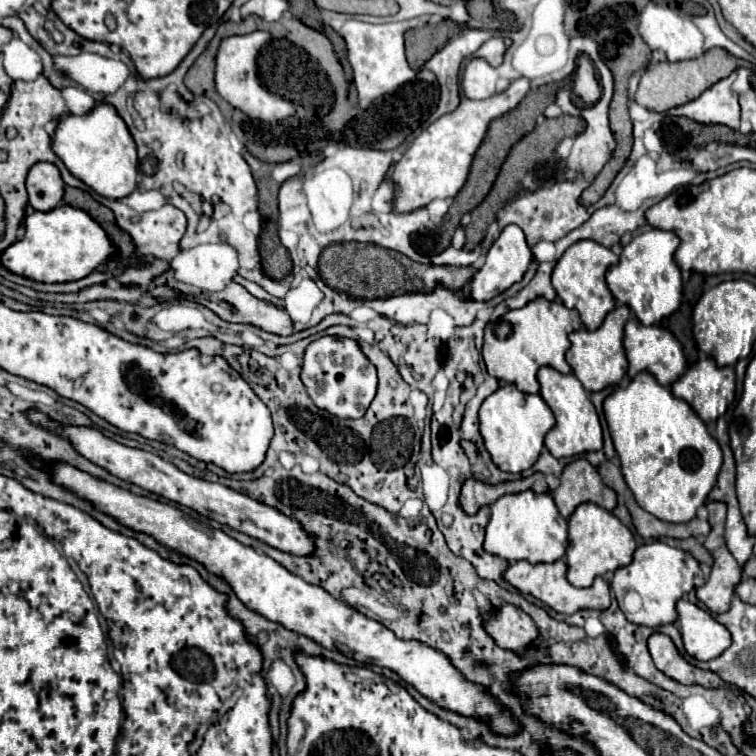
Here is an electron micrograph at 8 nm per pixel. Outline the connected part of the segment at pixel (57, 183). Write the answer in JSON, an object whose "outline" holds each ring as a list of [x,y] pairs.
{"outline":[[[36,162],[28,172],[26,190],[28,190],[28,204],[34,210],[46,212],[54,210],[62,202],[64,182],[54,164]]]}

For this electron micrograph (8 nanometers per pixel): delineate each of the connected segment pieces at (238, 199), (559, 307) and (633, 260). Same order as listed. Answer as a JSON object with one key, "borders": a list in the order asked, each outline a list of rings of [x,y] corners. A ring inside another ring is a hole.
{"borders":[[[[130,76],[120,86],[118,92],[104,96],[104,102],[112,104],[118,112],[118,116],[126,122],[126,126],[136,142],[138,156],[142,156],[142,158],[138,158],[140,160],[140,190],[160,190],[172,206],[180,208],[186,214],[188,228],[180,240],[180,248],[188,250],[198,244],[220,242],[222,228],[218,226],[218,222],[210,220],[208,228],[204,232],[200,232],[198,230],[200,214],[184,198],[182,190],[200,194],[202,204],[204,204],[204,214],[210,218],[212,218],[212,210],[210,210],[212,196],[218,196],[230,210],[256,210],[258,190],[256,190],[256,184],[254,184],[254,178],[250,174],[246,160],[238,152],[234,152],[234,148],[230,144],[230,130],[228,130],[228,124],[226,124],[222,112],[218,110],[218,106],[206,98],[206,104],[210,106],[212,114],[198,118],[194,122],[180,120],[174,112],[164,114],[160,110],[160,98],[156,92],[164,90],[166,86],[168,86],[166,76],[154,78],[154,80],[142,80],[138,76]],[[132,108],[136,110],[138,118],[142,120],[140,126],[134,124]]],[[[536,298],[518,310],[510,310],[496,322],[488,322],[484,328],[484,362],[490,376],[516,384],[526,394],[538,392],[536,372],[540,366],[554,366],[558,372],[568,374],[566,350],[570,348],[568,334],[582,328],[582,320],[576,310],[566,308],[560,302]]],[[[658,228],[646,230],[644,234],[632,238],[624,246],[620,254],[620,262],[612,266],[606,274],[606,282],[612,296],[620,304],[628,306],[644,326],[656,324],[662,318],[670,316],[672,312],[678,310],[682,302],[682,274],[674,260],[674,252],[678,244],[680,238],[674,232],[658,230]]]]}

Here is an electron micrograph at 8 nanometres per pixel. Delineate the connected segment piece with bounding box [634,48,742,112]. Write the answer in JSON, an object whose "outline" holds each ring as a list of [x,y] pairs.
{"outline":[[[712,48],[704,52],[700,58],[686,60],[686,62],[658,62],[654,66],[648,66],[646,72],[642,74],[634,100],[652,112],[666,112],[670,108],[682,106],[698,98],[704,90],[708,90],[712,84],[726,78],[730,72],[734,72],[740,66],[742,66],[742,60],[734,58],[722,48]]]}

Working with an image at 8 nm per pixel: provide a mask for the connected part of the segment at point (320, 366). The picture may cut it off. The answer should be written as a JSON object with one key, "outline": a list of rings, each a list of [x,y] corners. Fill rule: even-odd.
{"outline":[[[324,336],[312,342],[304,352],[302,362],[302,382],[308,390],[312,402],[338,416],[338,418],[362,418],[376,394],[376,368],[360,352],[358,344],[350,338]]]}

